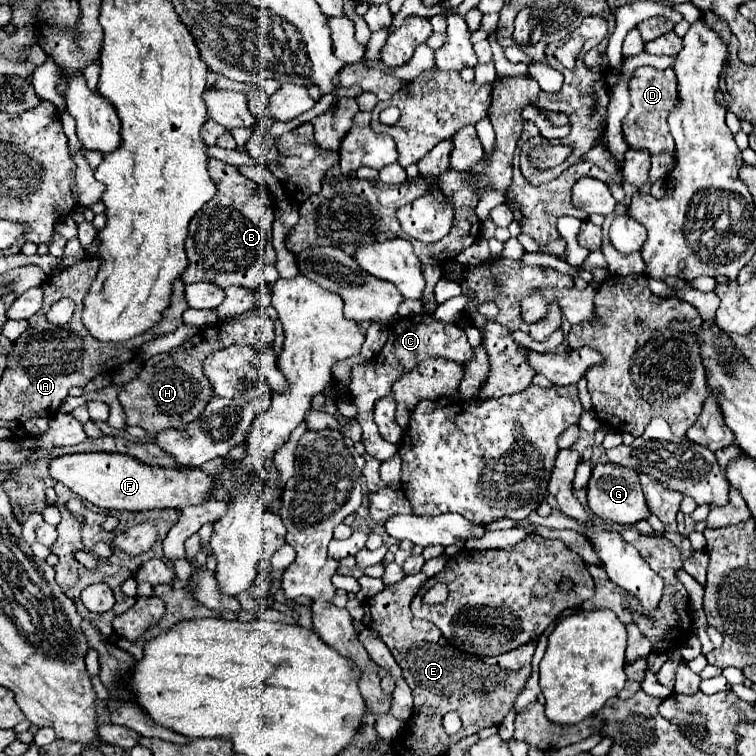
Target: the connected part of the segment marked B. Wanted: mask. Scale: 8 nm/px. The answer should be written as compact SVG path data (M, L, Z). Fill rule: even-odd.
M210 158L208 172L218 188L218 194L192 218L192 228L186 238L190 264L182 274L182 280L184 284L204 280L220 288L234 284L250 290L264 290L262 266L276 264L276 252L272 248L274 208L256 194L258 184L244 178L236 166Z

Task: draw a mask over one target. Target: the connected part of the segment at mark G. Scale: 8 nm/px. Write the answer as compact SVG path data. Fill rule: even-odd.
M596 464L594 466L592 478L588 482L588 506L602 520L622 524L622 526L632 526L650 516L636 470L628 470L626 466L622 468L616 464Z

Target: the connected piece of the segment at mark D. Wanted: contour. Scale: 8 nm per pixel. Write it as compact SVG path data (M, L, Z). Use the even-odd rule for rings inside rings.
M640 66L632 72L628 82L630 88L630 110L622 120L622 134L630 148L648 150L650 154L660 154L664 150L674 150L674 140L668 132L666 118L678 102L676 74L674 70L656 70L652 66Z

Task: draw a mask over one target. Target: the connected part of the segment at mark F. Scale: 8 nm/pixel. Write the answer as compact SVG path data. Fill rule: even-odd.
M62 454L50 462L50 474L56 482L70 488L80 500L98 508L116 510L150 510L150 508L184 508L188 504L206 502L212 490L210 476L200 470L170 470L150 468L124 454Z

